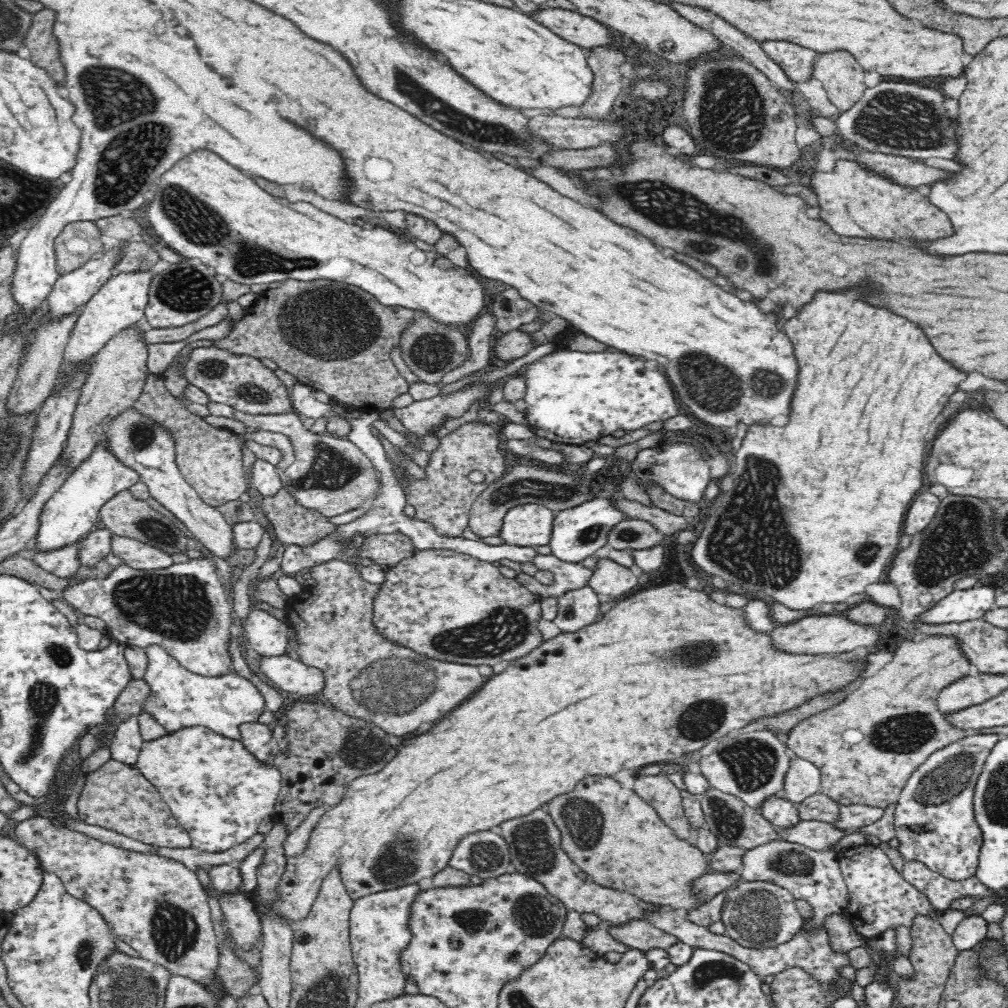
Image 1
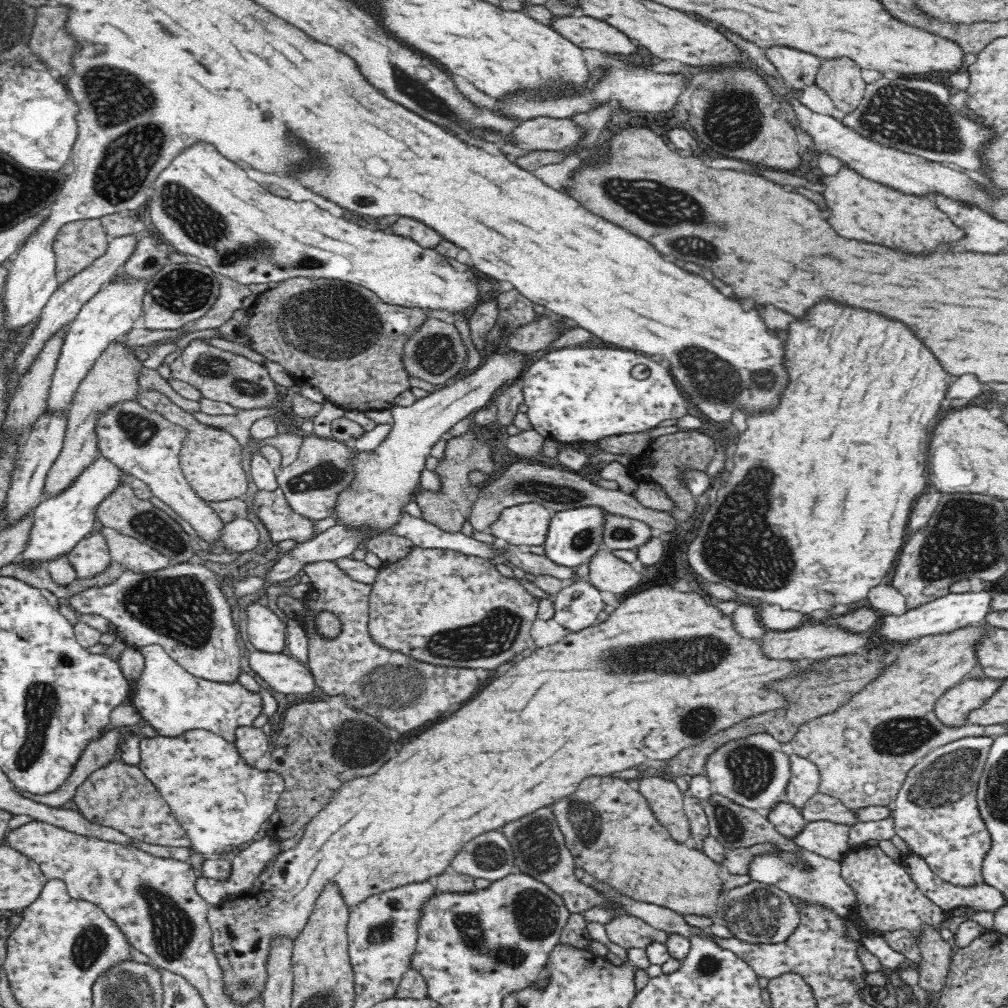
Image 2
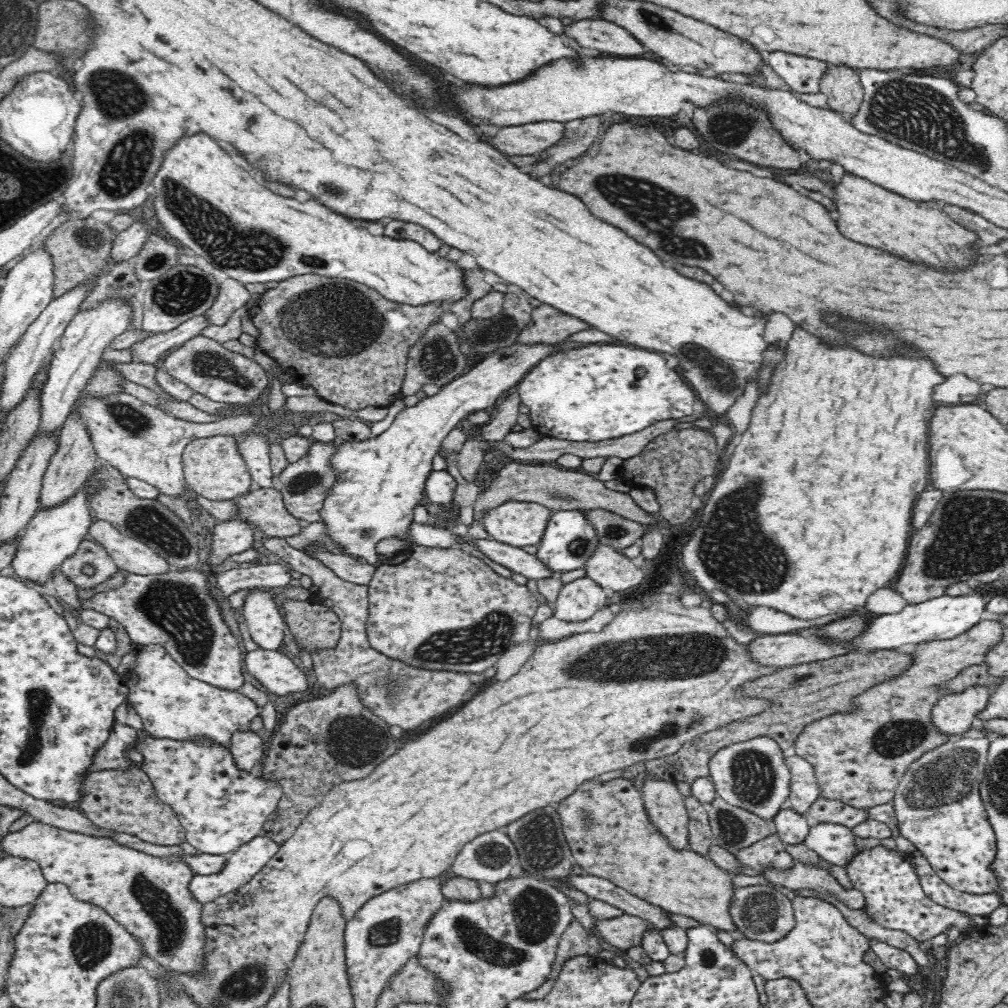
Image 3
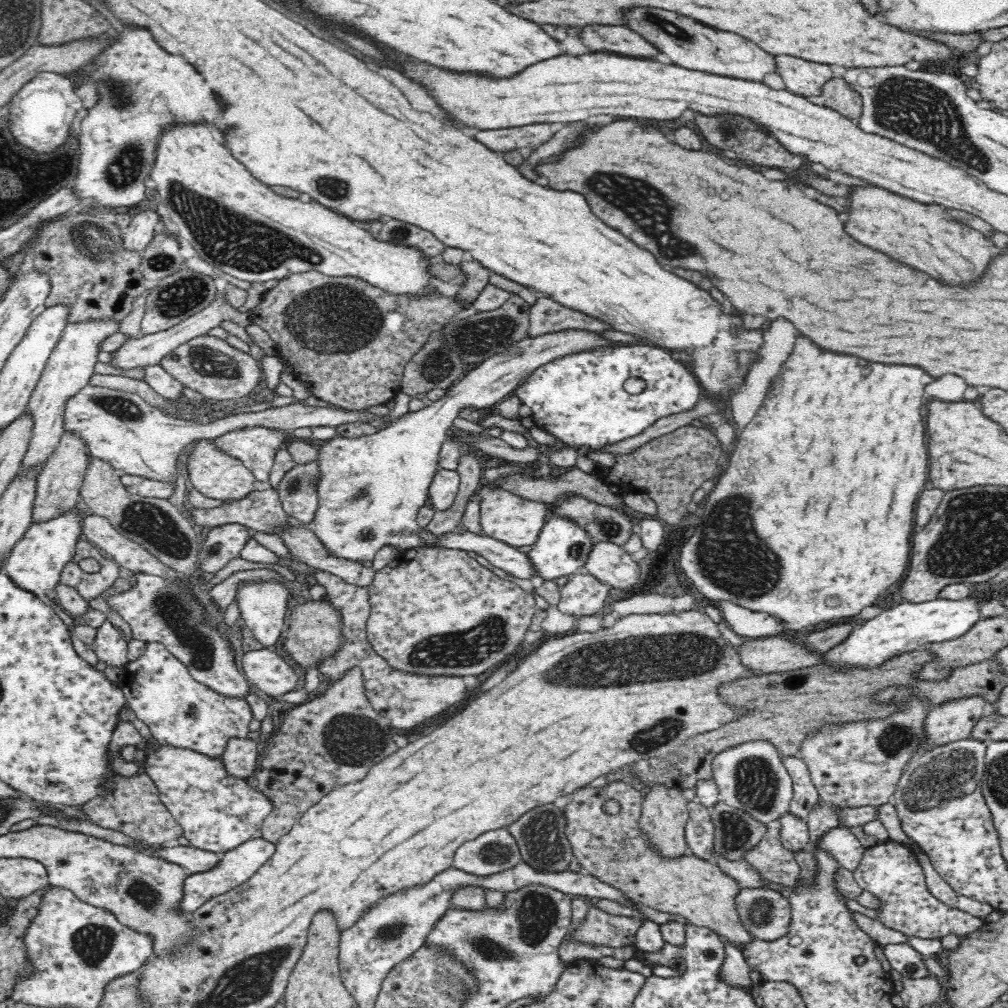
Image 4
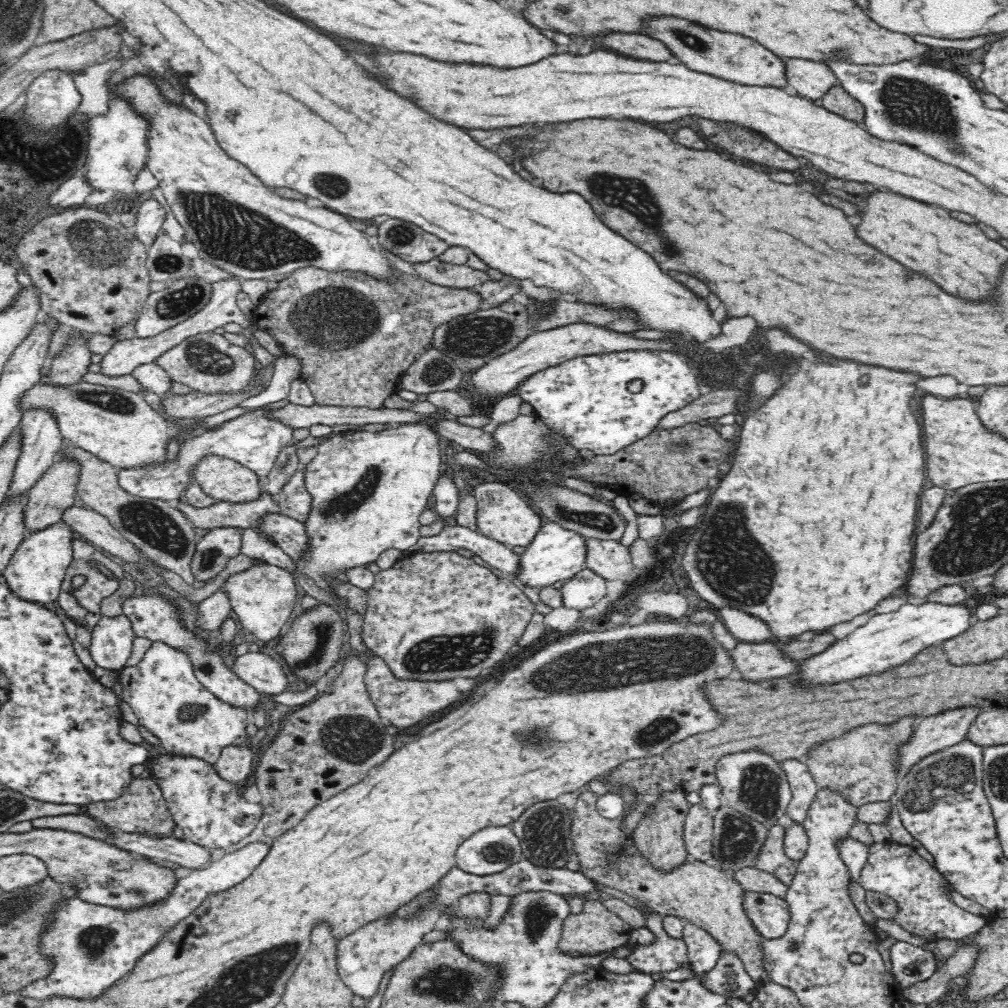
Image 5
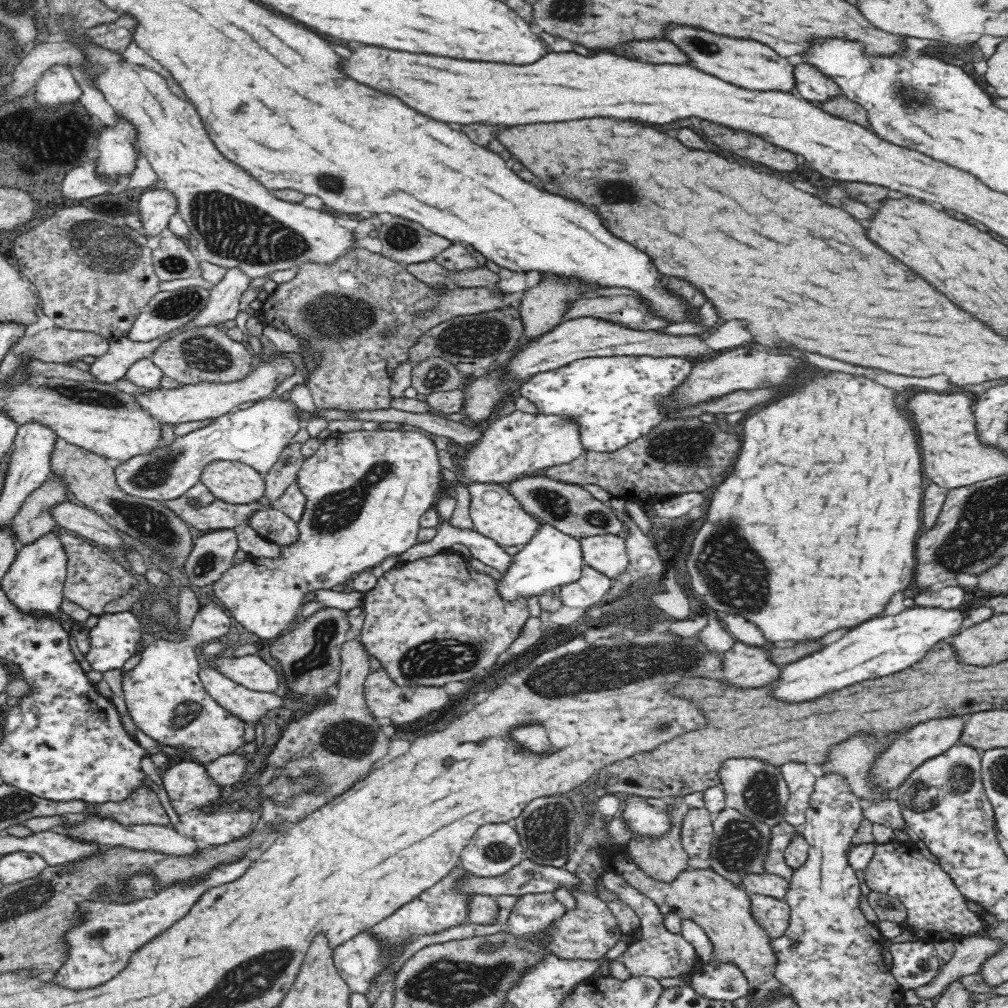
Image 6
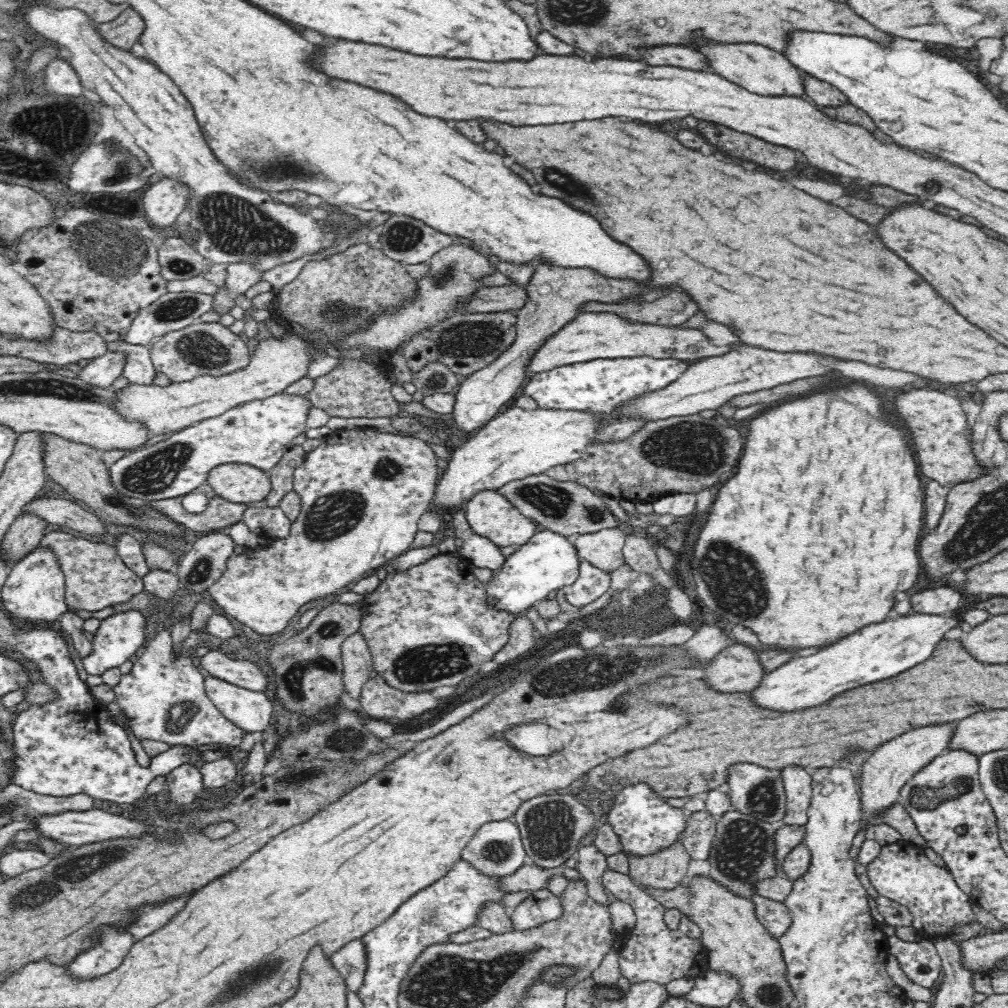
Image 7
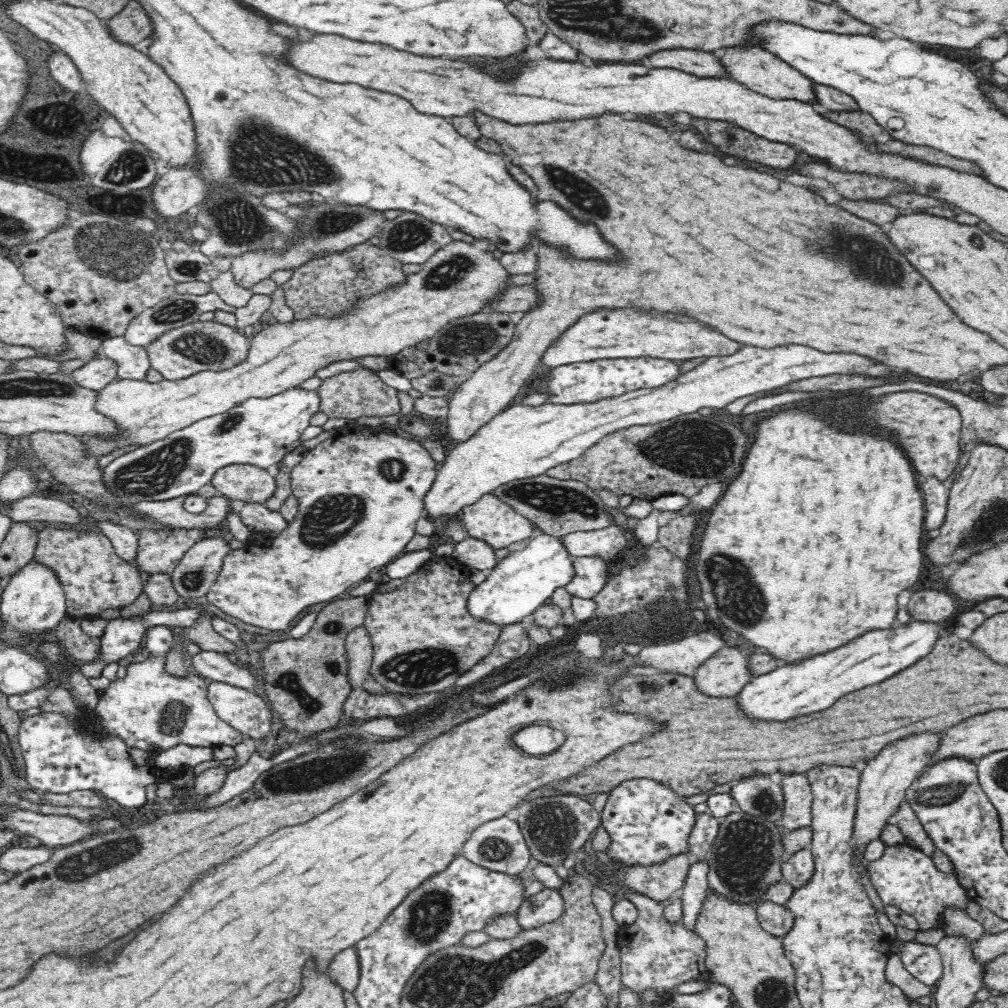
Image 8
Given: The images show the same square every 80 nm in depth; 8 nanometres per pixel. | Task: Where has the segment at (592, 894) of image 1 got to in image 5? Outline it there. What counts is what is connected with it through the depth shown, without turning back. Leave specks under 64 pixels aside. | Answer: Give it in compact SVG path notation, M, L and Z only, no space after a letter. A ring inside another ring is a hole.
M548 801L529 806L520 815L520 818L512 822L511 829L518 837L524 859L530 861L534 866L559 869L566 867L570 855L574 853L570 826L572 826L570 809L557 801Z

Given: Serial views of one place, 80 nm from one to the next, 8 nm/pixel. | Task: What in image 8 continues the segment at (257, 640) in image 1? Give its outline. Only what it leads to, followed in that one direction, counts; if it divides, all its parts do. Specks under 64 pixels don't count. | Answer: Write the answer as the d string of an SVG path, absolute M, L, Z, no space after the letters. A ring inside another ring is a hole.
M356 424L355 426L348 425L333 430L318 446L306 450L302 460L291 470L291 489L299 502L299 512L296 518L276 538L261 538L258 541L246 543L246 546L240 548L240 550L232 550L224 558L220 575L205 596L214 606L218 606L228 616L234 616L234 618L238 618L238 620L242 620L246 624L252 624L252 626L258 626L258 628L266 628L266 630L286 630L288 623L294 622L294 618L298 618L304 608L320 604L320 602L324 604L330 603L332 598L338 596L339 598L346 597L348 588L352 588L354 584L358 585L366 581L368 576L373 576L371 570L374 570L374 568L383 569L386 564L393 562L404 553L405 547L410 544L416 534L418 519L426 512L424 498L427 497L433 482L436 480L438 467L438 464L432 459L422 443L400 437L394 432L384 430L380 426L359 426Z

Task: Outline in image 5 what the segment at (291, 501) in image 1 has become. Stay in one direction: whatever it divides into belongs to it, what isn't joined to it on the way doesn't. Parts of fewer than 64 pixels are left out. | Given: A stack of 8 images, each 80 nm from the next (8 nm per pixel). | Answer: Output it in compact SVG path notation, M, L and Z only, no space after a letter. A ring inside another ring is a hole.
M261 492L256 500L250 502L217 501L206 508L196 508L180 499L174 505L194 528L216 529L235 527L258 530L266 515L280 515L280 508L272 494Z

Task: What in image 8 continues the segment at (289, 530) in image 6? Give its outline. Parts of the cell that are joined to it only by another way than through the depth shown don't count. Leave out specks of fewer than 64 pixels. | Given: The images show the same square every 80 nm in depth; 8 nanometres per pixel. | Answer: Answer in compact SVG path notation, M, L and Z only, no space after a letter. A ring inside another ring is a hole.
M245 503L239 506L239 518L252 533L280 534L288 528L291 522L279 511L272 511L266 505Z

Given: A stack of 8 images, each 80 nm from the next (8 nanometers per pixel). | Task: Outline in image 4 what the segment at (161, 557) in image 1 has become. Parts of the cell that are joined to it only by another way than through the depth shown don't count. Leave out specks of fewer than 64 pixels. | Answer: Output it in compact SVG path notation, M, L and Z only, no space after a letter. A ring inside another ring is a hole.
M84 514L82 529L85 540L104 550L110 559L132 573L152 574L164 579L176 579L179 575L146 548L118 533L106 518Z

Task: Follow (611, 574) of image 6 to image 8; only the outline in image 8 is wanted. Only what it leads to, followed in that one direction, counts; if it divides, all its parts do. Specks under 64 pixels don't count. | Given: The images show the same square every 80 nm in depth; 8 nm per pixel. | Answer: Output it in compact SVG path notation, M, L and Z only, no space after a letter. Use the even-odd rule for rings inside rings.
M616 527L570 533L563 536L561 540L572 557L600 557L607 561L607 565L617 554L625 552L629 542L624 529Z

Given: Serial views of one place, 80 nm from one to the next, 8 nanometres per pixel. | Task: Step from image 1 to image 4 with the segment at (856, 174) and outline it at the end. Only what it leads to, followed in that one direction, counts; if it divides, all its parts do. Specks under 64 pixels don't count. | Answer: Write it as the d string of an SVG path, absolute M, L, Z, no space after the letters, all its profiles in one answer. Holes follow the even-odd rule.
M854 184L846 196L846 234L946 284L968 284L984 274L990 258L1001 254L990 239L953 219L938 204L922 204L872 184Z

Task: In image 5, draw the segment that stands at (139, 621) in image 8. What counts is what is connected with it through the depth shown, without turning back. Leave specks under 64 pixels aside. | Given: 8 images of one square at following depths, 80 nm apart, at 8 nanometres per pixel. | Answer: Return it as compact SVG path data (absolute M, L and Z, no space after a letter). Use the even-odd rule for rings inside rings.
M123 614L116 618L102 616L91 631L90 653L96 665L120 671L126 667L132 651L134 631Z

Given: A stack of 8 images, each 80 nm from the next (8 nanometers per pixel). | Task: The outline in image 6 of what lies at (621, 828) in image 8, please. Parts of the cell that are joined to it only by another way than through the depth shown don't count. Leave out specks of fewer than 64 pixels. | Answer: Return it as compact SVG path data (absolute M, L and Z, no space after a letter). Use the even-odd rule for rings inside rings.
M636 795L630 796L621 817L627 820L633 834L649 834L650 838L658 838L668 832L670 817L666 810L646 804L645 799Z

